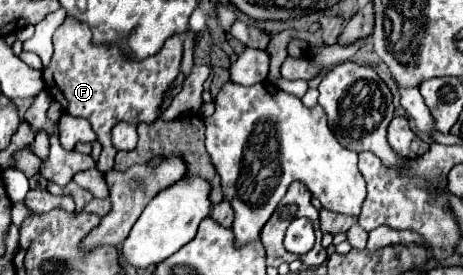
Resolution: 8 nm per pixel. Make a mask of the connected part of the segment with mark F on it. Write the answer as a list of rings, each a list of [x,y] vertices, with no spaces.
[[[66,18],[62,26],[54,32],[54,54],[44,68],[42,78],[48,86],[46,92],[62,104],[62,110],[70,116],[82,116],[90,120],[98,142],[102,144],[102,154],[98,160],[98,170],[108,172],[114,166],[116,148],[112,144],[112,126],[118,122],[132,124],[152,124],[160,116],[160,106],[164,102],[166,90],[172,86],[180,72],[182,60],[182,40],[180,34],[174,34],[166,40],[162,50],[144,60],[132,60],[120,52],[116,44],[94,46],[90,28],[76,20]]]

